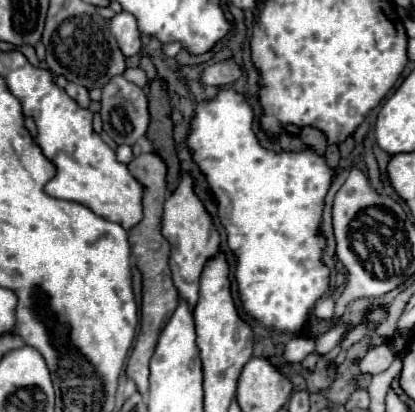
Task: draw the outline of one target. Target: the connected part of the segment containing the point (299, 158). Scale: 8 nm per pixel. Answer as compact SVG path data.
M221 89L217 97L197 103L191 119L191 131L187 135L187 147L193 153L195 165L207 179L209 191L215 197L219 221L227 231L227 243L237 257L235 279L239 287L239 299L247 315L261 325L285 335L303 333L311 307L327 295L329 267L321 261L327 241L321 233L321 215L325 207L325 195L331 187L335 171L327 165L325 155L319 155L313 147L303 151L269 151L253 137L253 109L245 95L235 89Z

